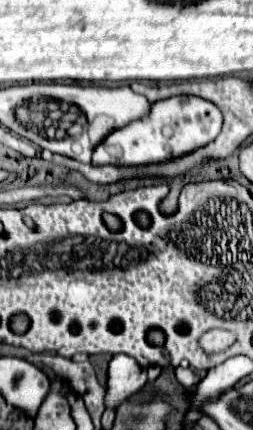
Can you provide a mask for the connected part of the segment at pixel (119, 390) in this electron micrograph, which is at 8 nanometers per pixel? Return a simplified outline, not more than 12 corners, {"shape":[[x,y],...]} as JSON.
{"shape":[[116,354],[108,368],[106,402],[124,402],[144,388],[146,370]]}

